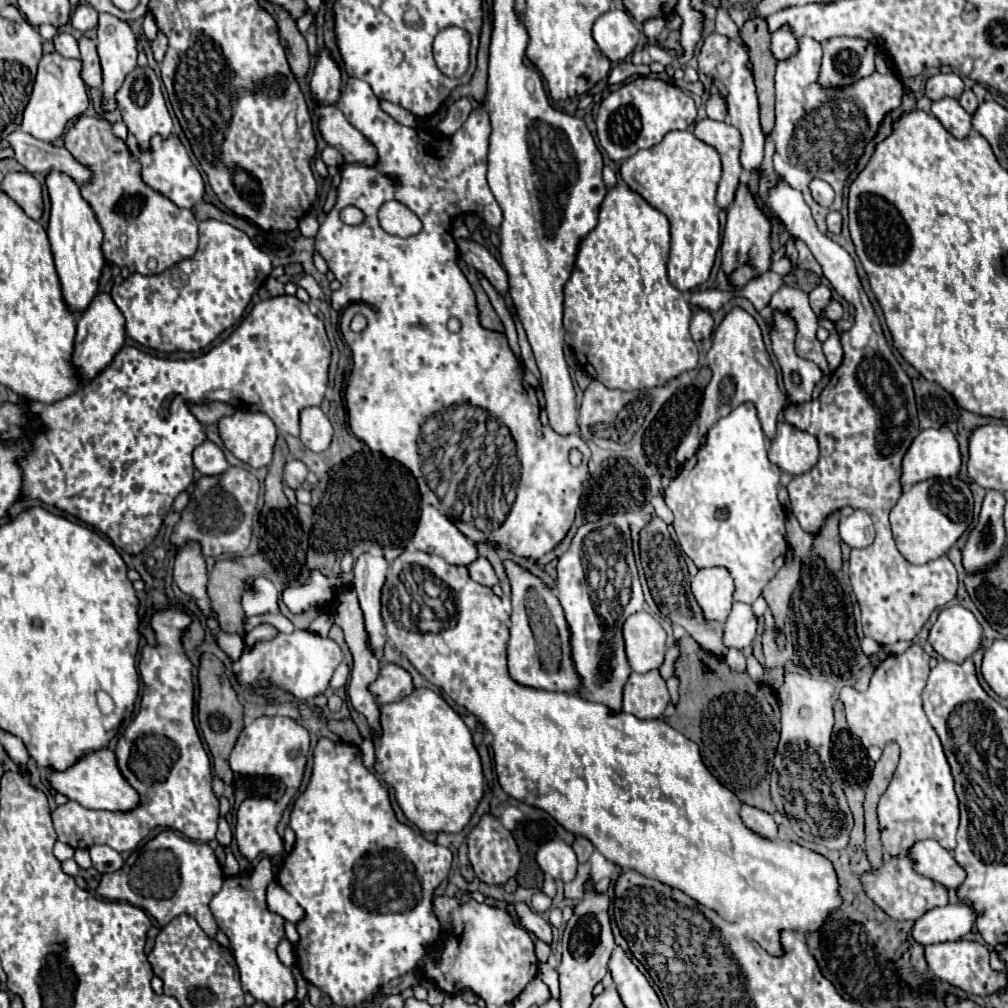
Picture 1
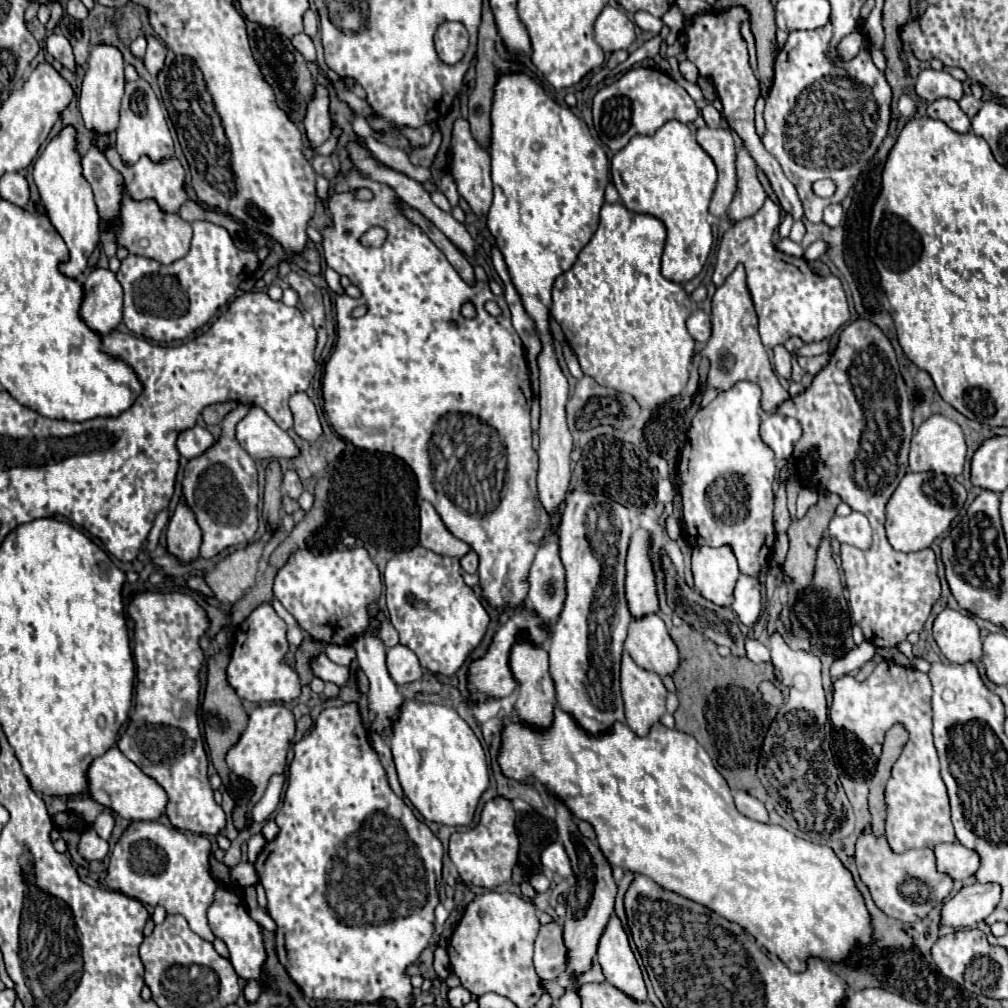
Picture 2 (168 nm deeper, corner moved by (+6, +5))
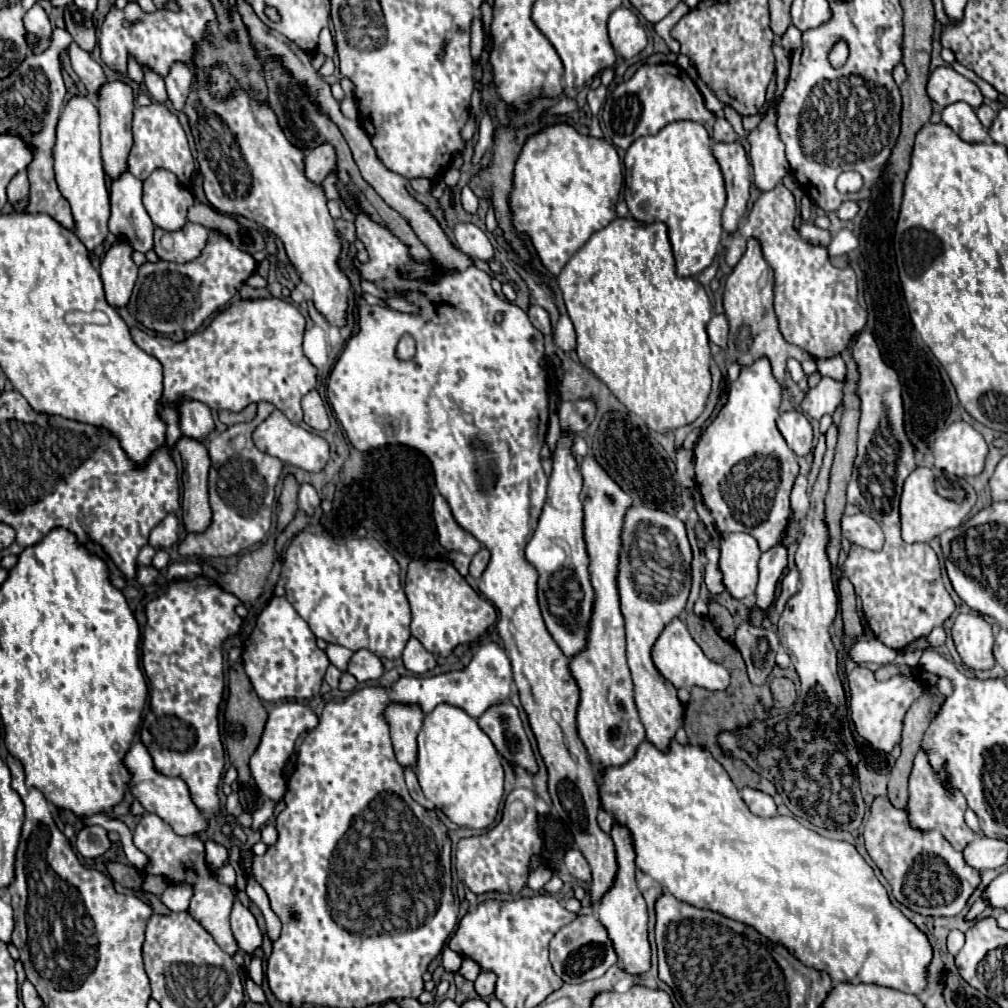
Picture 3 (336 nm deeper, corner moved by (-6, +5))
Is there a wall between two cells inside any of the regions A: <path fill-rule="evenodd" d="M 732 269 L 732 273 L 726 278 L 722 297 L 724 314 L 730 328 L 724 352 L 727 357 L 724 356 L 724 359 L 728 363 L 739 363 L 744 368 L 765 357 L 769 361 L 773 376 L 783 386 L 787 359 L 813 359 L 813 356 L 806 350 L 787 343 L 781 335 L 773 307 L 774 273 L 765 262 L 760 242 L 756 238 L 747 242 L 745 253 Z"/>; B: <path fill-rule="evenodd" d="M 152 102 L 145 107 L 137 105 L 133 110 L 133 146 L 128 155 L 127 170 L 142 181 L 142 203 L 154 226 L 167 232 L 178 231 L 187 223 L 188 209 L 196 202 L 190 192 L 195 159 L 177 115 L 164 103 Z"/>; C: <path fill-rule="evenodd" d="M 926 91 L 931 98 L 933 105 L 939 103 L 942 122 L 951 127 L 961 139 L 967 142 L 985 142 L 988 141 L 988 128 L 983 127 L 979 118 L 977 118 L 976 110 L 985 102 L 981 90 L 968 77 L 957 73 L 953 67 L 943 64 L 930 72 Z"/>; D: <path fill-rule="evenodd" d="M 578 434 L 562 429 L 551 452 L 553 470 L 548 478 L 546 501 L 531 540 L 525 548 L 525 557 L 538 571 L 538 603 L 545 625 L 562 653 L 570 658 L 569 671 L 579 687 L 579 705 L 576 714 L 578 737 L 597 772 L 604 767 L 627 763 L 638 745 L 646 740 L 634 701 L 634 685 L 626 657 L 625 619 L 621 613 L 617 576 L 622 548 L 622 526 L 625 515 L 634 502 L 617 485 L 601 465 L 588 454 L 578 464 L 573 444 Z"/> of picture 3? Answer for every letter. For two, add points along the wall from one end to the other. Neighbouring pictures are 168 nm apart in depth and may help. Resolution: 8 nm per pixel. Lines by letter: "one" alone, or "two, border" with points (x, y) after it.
A: one
B: two, border (142, 182), (156, 168), (164, 168), (172, 172), (185, 186), (189, 187)
C: two, border (940, 109), (951, 102), (961, 100), (975, 110)
D: two, border (580, 464), (582, 531), (593, 602), (584, 646), (569, 657)

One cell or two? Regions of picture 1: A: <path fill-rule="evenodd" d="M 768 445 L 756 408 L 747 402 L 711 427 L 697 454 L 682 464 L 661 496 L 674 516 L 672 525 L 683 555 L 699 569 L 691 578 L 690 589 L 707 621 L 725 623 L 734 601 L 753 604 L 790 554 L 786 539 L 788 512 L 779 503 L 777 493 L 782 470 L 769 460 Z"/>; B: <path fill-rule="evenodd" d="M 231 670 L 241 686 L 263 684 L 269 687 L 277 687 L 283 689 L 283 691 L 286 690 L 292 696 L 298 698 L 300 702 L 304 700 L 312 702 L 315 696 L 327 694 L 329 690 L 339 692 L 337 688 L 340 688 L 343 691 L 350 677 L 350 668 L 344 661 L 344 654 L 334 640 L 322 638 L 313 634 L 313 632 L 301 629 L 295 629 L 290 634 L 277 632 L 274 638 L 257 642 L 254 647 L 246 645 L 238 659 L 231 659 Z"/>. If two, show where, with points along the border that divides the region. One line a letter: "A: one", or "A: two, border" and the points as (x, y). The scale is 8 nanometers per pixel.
A: two, border (699, 569), (713, 566), (723, 567), (733, 580), (733, 601)
B: two, border (343, 660), (334, 669), (330, 677), (330, 689)

